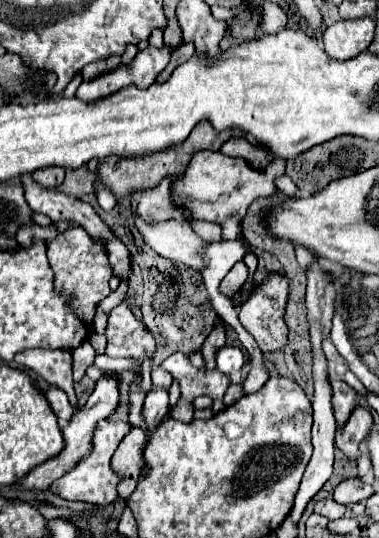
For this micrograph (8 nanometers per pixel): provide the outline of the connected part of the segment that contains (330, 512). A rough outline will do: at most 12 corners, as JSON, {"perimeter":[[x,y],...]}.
{"perimeter":[[333,498],[319,500],[315,514],[329,520],[341,518],[347,506]]}

